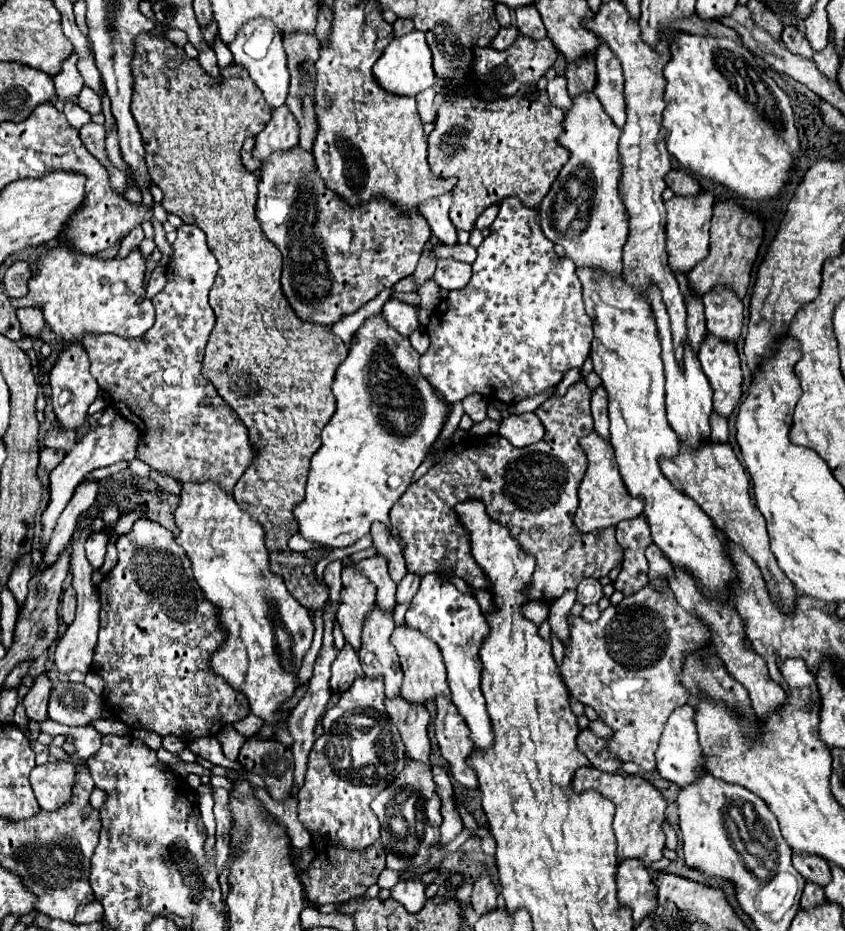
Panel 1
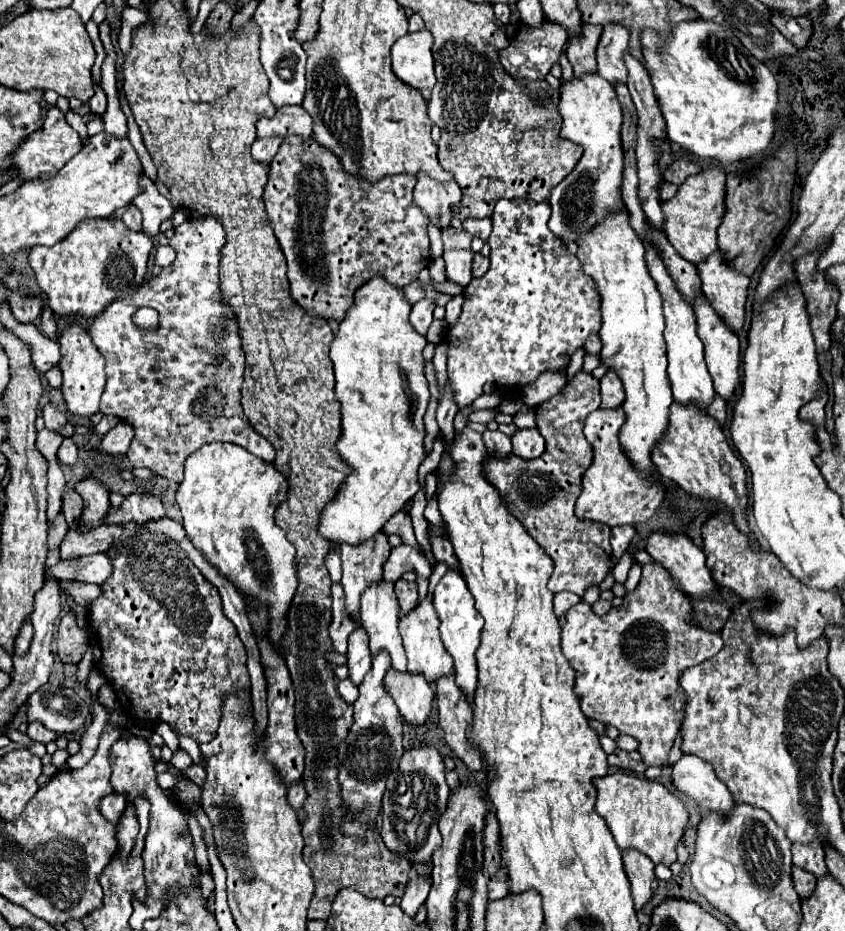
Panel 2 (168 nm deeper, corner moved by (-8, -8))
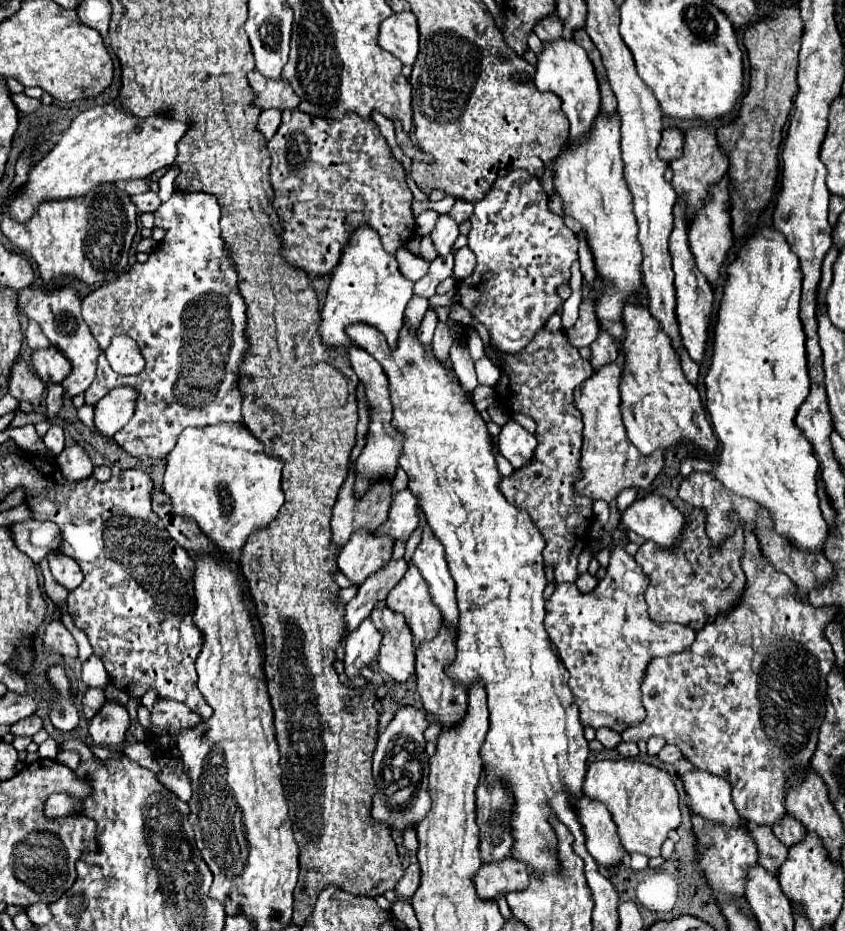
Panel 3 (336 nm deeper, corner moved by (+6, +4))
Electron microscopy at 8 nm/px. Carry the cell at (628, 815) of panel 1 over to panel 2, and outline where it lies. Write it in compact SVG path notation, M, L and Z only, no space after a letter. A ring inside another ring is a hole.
M622 771L596 777L594 787L598 789L596 811L604 819L612 819L612 833L620 851L638 849L656 865L672 865L676 861L676 843L682 839L684 827L688 823L688 809L676 795L672 795L658 781L648 781L632 773L626 775Z

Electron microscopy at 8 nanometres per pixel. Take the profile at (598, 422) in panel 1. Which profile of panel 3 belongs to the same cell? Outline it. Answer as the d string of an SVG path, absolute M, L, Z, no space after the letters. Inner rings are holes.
M602 331L598 333L598 337L594 339L594 343L590 345L592 349L592 367L598 369L606 363L614 363L618 359L618 345L614 343L614 339L610 339L608 331Z

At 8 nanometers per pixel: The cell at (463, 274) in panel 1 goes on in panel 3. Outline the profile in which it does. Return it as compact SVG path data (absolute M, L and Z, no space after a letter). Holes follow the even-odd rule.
M444 213L444 215L438 217L438 221L434 225L434 231L430 235L432 235L432 241L438 249L438 253L446 255L446 253L452 251L452 245L458 237L458 225L454 223L454 219L450 219L448 213Z

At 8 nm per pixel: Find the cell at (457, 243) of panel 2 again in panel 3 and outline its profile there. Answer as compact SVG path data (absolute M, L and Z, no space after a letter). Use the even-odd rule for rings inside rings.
M456 199L456 203L454 203L454 207L450 209L450 217L454 219L454 221L466 221L468 217L472 215L472 203L470 201L464 201L464 199Z

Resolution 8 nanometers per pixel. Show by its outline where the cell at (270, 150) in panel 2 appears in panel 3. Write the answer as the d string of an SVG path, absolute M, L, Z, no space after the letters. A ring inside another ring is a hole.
M266 109L266 111L262 111L260 121L258 121L258 131L266 139L272 139L274 137L278 125L280 125L280 111L278 109Z

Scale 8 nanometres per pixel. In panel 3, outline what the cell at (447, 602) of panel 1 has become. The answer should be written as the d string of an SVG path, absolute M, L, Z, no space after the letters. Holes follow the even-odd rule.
M430 527L422 529L422 539L412 555L412 565L418 567L420 575L430 585L430 595L442 613L444 625L454 629L456 633L458 607L456 607L456 595L454 595L454 579L448 569L444 547L434 537Z

